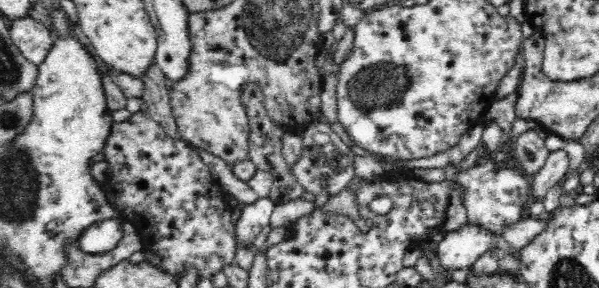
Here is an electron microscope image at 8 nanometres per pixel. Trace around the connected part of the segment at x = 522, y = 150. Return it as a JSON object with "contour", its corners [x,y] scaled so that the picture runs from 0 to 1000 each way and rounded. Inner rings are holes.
{"contour":[[[883,448],[870,462],[860,490],[860,545],[880,608],[896,601],[918,535],[902,448]]]}

